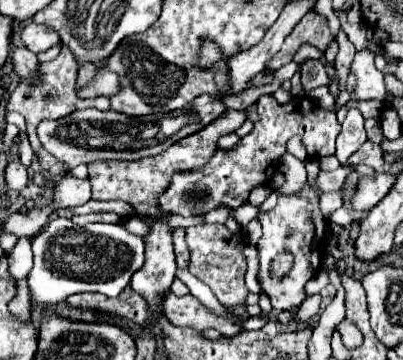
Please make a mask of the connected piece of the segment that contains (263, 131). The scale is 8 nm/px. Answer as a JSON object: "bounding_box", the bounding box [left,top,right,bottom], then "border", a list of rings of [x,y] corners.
{"bounding_box":[159,95,341,217],"border":[[[261,95],[257,101],[259,121],[255,129],[239,139],[239,143],[229,149],[217,149],[211,157],[209,165],[201,167],[193,173],[177,173],[169,185],[169,189],[161,195],[159,205],[165,213],[189,217],[189,215],[205,215],[213,207],[225,203],[231,209],[247,203],[249,191],[255,185],[267,183],[269,175],[275,175],[279,161],[287,153],[287,141],[293,135],[299,135],[309,157],[323,157],[335,153],[335,139],[341,131],[337,117],[329,109],[321,109],[309,97],[293,97],[291,103],[279,105],[273,95]]]}

